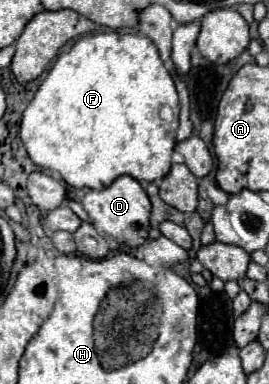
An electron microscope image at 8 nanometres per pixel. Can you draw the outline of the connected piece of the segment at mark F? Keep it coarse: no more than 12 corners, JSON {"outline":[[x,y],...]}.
{"outline":[[144,34],[62,52],[22,114],[72,188],[162,180],[180,102]]}

